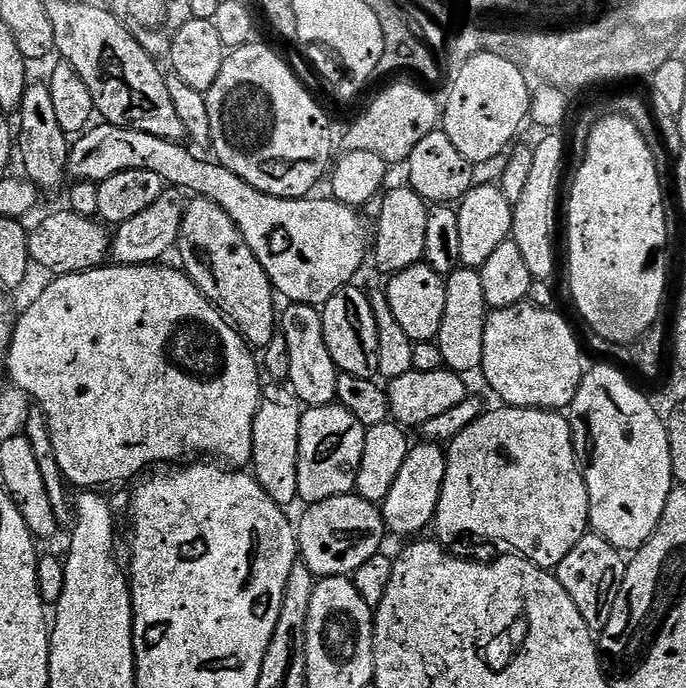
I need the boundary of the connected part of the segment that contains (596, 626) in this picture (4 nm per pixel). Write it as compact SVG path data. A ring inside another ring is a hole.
M589 534L580 539L578 546L574 546L574 550L570 550L554 570L562 590L570 594L570 602L578 606L578 614L582 614L586 626L593 633L603 632L606 622L610 622L610 614L614 614L614 602L618 598L618 590L622 590L625 567L626 560L620 549L598 535Z

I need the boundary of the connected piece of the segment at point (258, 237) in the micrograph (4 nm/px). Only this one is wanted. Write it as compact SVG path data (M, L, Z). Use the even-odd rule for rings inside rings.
M103 122L89 127L79 137L80 140L71 145L68 153L68 176L73 181L90 180L99 182L114 174L122 174L122 170L150 170L150 174L158 174L165 185L183 190L188 194L205 196L210 202L222 206L226 214L238 226L238 230L246 238L246 246L254 250L254 258L262 262L266 274L270 278L273 289L285 301L293 304L311 304L323 306L327 300L334 298L338 290L349 287L356 276L356 271L364 264L364 256L370 252L370 228L363 215L348 204L338 202L334 198L328 200L283 200L265 192L254 190L238 174L226 170L218 162L211 159L199 160L191 147L183 148L183 143L174 140L163 140L154 134L142 134L142 130L119 128Z

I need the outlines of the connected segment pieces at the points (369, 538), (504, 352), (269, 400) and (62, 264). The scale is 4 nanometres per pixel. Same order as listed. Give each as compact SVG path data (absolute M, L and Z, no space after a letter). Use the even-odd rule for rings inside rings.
M355 494L339 496L311 505L308 513L298 520L298 556L317 578L326 576L351 577L352 573L383 548L386 529L384 513L377 505Z
M530 302L489 311L482 346L482 373L505 405L545 410L564 410L571 405L578 386L584 381L586 363L571 326L558 313L550 308L535 308Z
M272 382L263 389L260 405L252 427L251 471L256 480L281 506L297 503L298 462L300 461L300 417L302 405L291 387L280 382Z
M52 212L36 229L28 232L28 259L53 277L69 276L101 267L112 251L112 236L99 219L73 212Z

